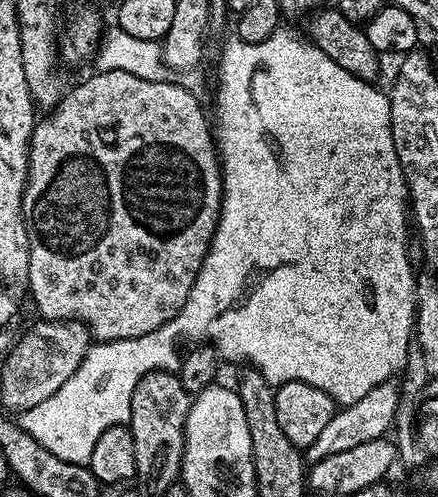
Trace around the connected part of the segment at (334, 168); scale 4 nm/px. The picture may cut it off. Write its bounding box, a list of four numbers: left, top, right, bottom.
[17,27,417,465]

